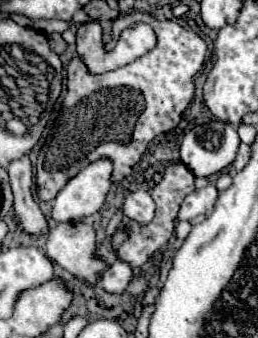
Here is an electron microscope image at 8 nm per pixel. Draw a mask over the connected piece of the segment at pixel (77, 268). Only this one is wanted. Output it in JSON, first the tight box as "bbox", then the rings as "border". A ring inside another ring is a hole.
{"bbox":[45,221,105,283],"border":[[[83,221],[59,223],[51,227],[45,235],[45,253],[51,261],[89,283],[93,283],[105,269],[105,263],[93,255],[95,229]]]}

